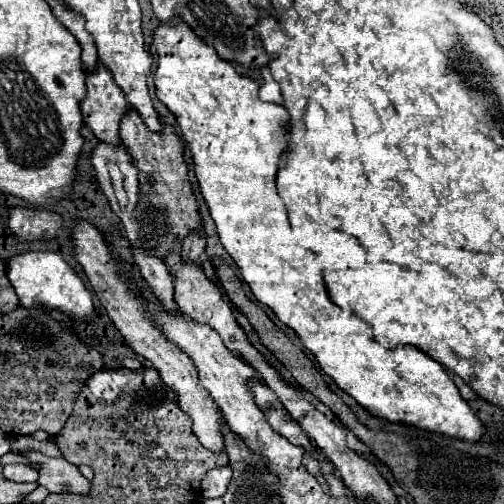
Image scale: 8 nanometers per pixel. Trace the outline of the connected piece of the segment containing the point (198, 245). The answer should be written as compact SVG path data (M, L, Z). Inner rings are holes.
M198 229L198 231L188 233L188 237L184 239L184 251L182 251L182 255L184 255L186 259L202 265L200 255L202 255L202 251L206 249L206 239L208 239L208 237L206 237L204 229Z

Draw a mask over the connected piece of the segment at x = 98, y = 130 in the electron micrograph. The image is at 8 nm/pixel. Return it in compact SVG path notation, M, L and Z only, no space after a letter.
M98 59L94 71L86 71L86 99L80 101L80 111L86 125L100 141L120 143L118 125L128 107L124 93L116 87L112 73Z

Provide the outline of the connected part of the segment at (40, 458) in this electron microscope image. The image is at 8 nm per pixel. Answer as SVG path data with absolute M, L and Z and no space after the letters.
M24 451L26 459L38 467L40 479L38 485L44 485L50 493L82 493L88 495L90 481L78 471L76 465L66 459L52 459L36 451Z

